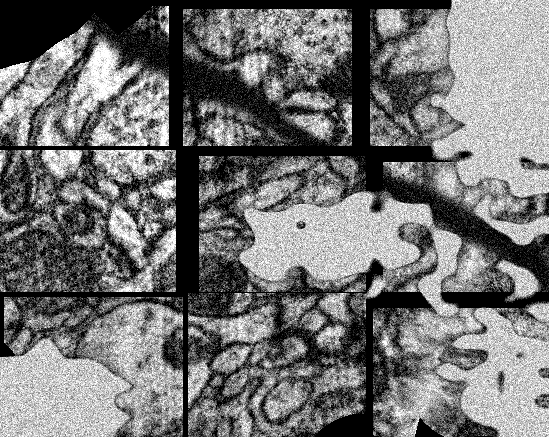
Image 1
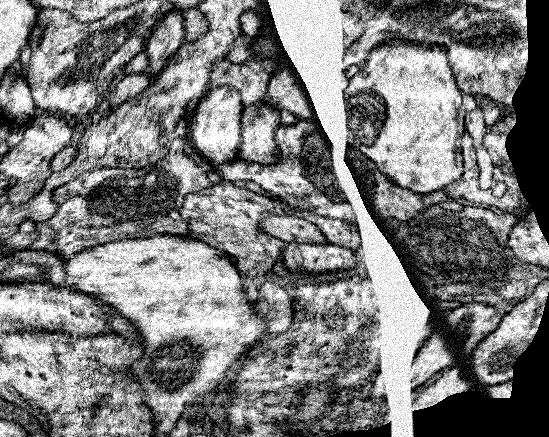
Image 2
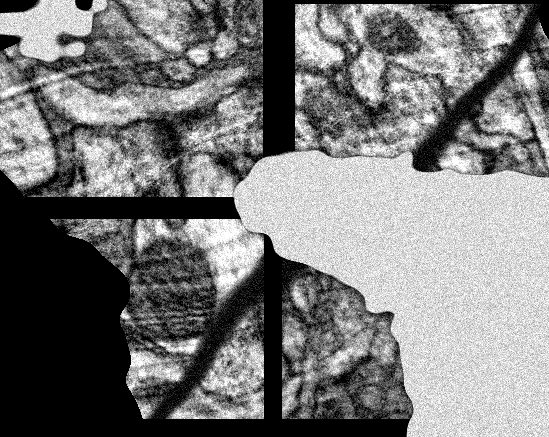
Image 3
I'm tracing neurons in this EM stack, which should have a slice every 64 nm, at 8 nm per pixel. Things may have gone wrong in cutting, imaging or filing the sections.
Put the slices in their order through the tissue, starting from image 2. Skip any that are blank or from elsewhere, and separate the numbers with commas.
2, 1, 3

